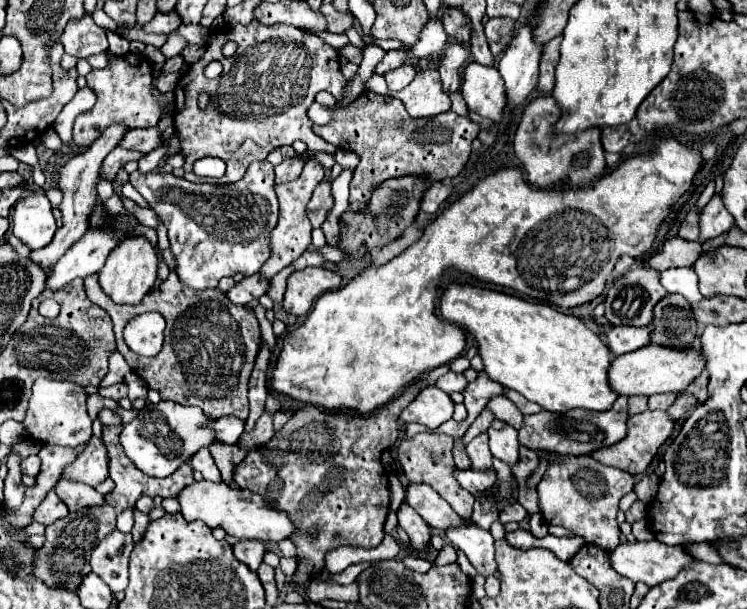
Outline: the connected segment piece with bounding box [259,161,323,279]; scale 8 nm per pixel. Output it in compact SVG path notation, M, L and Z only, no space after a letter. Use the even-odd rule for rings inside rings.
M307 161L303 167L303 173L299 179L285 183L285 185L275 185L277 197L279 197L279 223L277 227L271 231L271 257L267 259L267 263L261 267L259 275L265 279L275 277L281 269L289 267L311 243L311 223L305 215L305 207L311 199L313 189L323 181L323 167L315 161Z

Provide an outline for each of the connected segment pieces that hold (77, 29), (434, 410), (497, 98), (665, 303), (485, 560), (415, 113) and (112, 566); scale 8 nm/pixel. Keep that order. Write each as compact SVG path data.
M89 13L81 19L71 19L61 35L61 45L65 47L67 55L73 57L89 57L95 53L107 51L107 37L105 29L99 27Z
M437 387L423 389L407 409L401 413L403 423L421 423L425 427L439 427L441 423L449 421L453 417L455 403L451 397Z
M475 61L467 63L463 73L461 95L467 101L469 111L479 113L481 117L493 119L495 123L503 117L503 79L495 67L483 67Z
M671 293L653 309L651 343L671 349L689 349L697 339L697 323L689 301Z
M465 525L447 531L449 541L453 547L461 549L471 565L477 569L479 575L495 575L497 563L495 563L495 539L489 531L481 529L479 525Z
M423 69L413 83L395 95L403 101L411 117L433 117L451 109L451 99L443 93L437 69Z
M113 531L91 553L93 573L97 573L111 587L113 593L125 591L125 587L129 583L127 561L129 561L131 549L133 549L131 533Z

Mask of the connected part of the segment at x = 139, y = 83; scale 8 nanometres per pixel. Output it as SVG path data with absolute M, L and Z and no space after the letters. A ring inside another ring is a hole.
M105 53L109 57L109 65L105 69L93 69L87 75L87 85L95 91L97 103L93 109L77 115L73 125L73 143L79 147L87 147L93 143L101 131L119 121L127 123L129 127L155 127L161 119L161 113L167 105L173 103L171 93L161 93L157 87L153 87L153 71L149 61L139 53L125 53L125 55L113 55Z

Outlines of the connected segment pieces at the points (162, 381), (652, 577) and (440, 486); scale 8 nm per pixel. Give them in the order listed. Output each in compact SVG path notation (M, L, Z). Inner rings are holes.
M173 271L161 285L151 289L139 305L111 303L111 299L103 295L95 273L87 275L83 281L87 297L113 319L117 350L129 363L131 371L145 379L149 389L161 391L163 399L171 399L179 405L197 405L209 417L249 413L247 383L261 345L261 331L255 313L247 313L245 307L233 305L219 289L191 291L189 287L183 287ZM149 311L161 313L167 321L163 349L153 357L133 353L123 338L123 330L131 317Z
M657 539L651 541L641 541L641 543L627 543L627 545L619 545L615 551L611 551L611 565L615 567L615 571L619 571L621 575L625 575L631 581L643 581L649 587L655 587L667 579L675 579L679 575L681 569L693 565L693 555L689 555L683 547L671 547L665 545Z
M421 433L421 435L415 435L413 439L405 439L401 437L401 445L397 449L397 461L401 463L403 467L403 475L409 479L409 483L427 483L429 487L433 487L463 519L469 519L471 517L471 511L473 511L473 503L475 503L475 497L461 489L461 485L455 481L453 477L453 455L451 455L451 449L453 449L453 437L447 437L447 435L429 435L429 433Z

